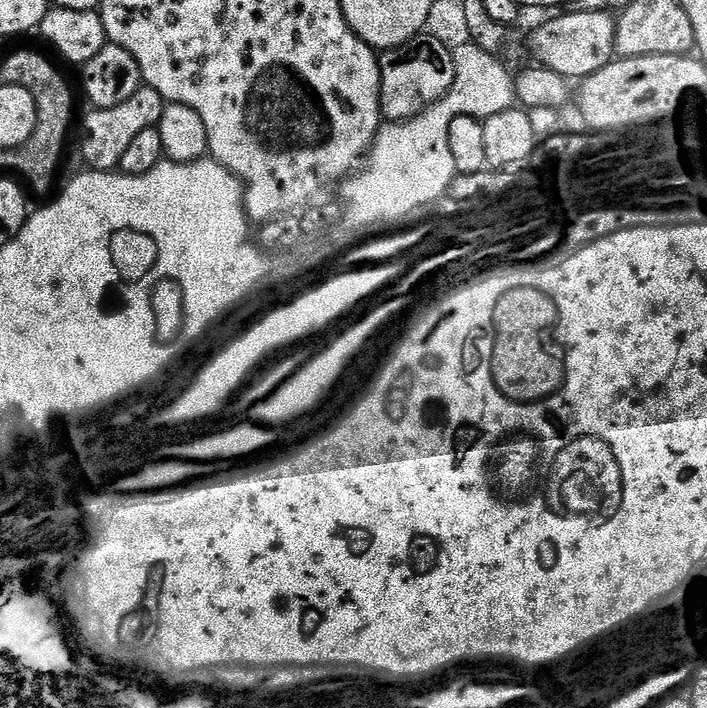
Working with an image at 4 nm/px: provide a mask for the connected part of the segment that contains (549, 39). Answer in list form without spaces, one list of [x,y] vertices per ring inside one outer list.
[[[569,10],[565,16],[556,16],[540,24],[528,40],[528,48],[537,65],[554,70],[572,82],[579,82],[585,76],[602,70],[611,64],[616,56],[616,21],[610,12],[577,12]]]

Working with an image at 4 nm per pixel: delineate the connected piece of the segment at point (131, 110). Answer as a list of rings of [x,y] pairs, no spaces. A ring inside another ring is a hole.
[[[141,86],[126,98],[126,102],[118,102],[118,106],[109,108],[92,108],[84,120],[84,129],[80,132],[80,152],[89,169],[97,172],[111,172],[119,169],[122,154],[130,146],[132,139],[141,130],[150,130],[159,125],[166,102],[158,90]]]

